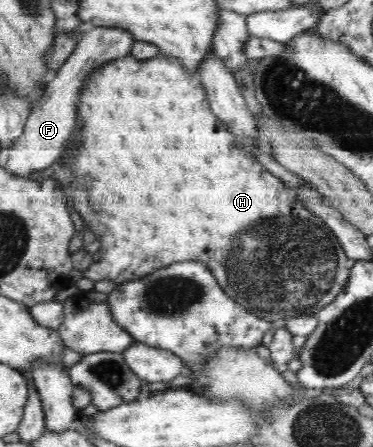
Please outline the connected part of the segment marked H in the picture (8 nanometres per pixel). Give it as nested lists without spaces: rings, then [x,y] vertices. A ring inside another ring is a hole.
[[[127,55],[96,67],[84,78],[82,87],[76,105],[76,125],[73,127],[73,135],[69,138],[69,143],[65,145],[65,151],[60,155],[60,161],[43,171],[35,171],[35,177],[45,177],[45,171],[49,171],[53,178],[59,177],[59,181],[63,184],[61,189],[66,192],[71,207],[80,213],[84,224],[89,226],[93,234],[100,239],[100,248],[92,255],[92,264],[89,269],[81,273],[81,277],[87,277],[95,282],[111,279],[117,284],[122,284],[153,273],[156,269],[171,265],[172,262],[197,259],[209,265],[209,270],[219,282],[219,286],[223,288],[223,292],[230,294],[249,313],[271,323],[279,319],[287,321],[298,315],[317,315],[322,307],[337,297],[347,283],[348,274],[356,259],[347,257],[328,226],[301,203],[297,190],[290,188],[282,179],[260,165],[253,156],[239,148],[240,139],[229,133],[213,114],[198,72],[190,72],[181,60],[173,56],[159,55],[138,60]]]

